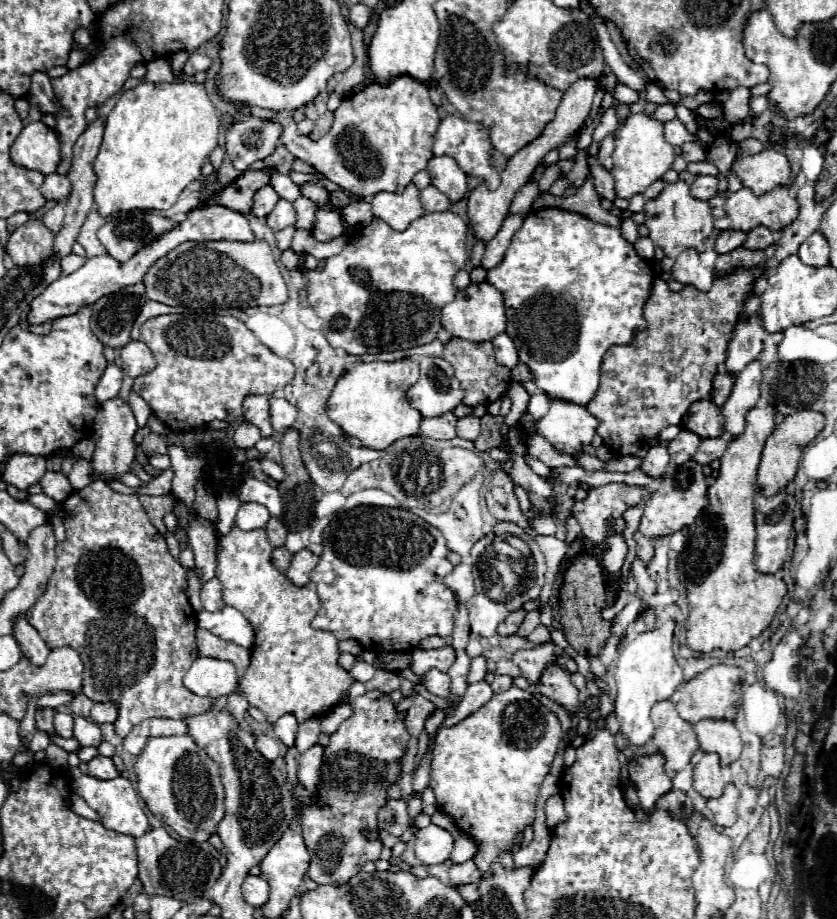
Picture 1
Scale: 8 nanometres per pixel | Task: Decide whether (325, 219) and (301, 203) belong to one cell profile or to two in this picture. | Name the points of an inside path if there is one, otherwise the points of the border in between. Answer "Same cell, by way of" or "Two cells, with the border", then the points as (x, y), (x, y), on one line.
Two cells, with the border (311, 231), (315, 222), (315, 213), (317, 205)

